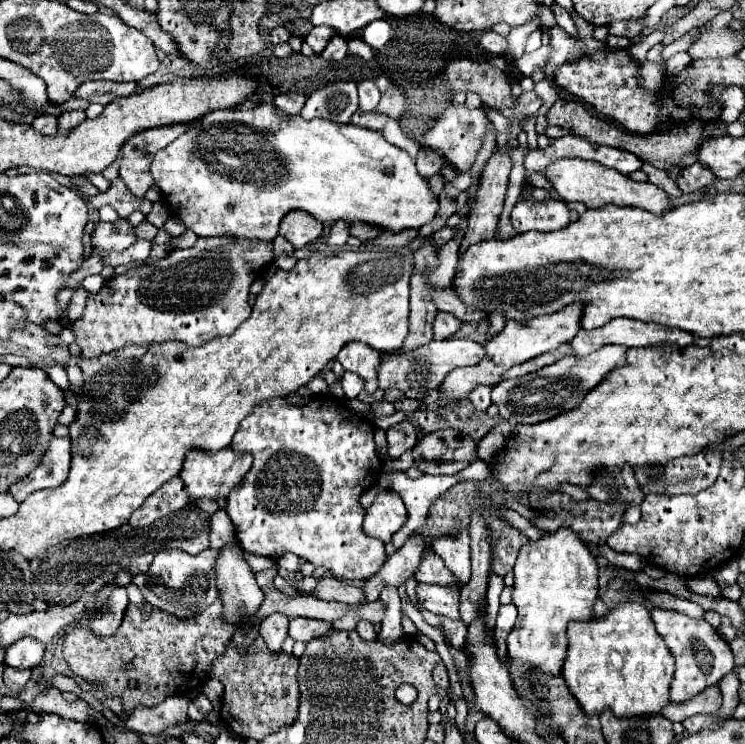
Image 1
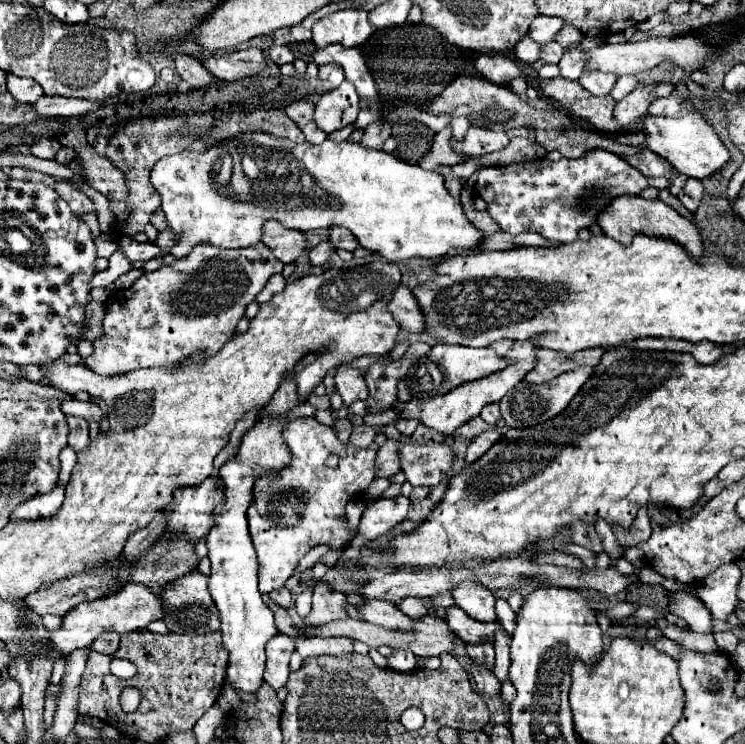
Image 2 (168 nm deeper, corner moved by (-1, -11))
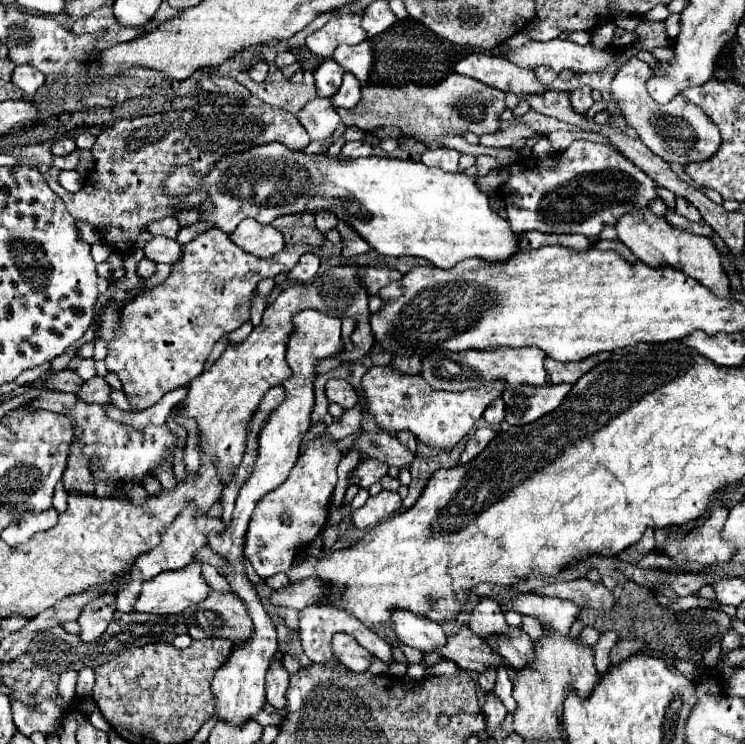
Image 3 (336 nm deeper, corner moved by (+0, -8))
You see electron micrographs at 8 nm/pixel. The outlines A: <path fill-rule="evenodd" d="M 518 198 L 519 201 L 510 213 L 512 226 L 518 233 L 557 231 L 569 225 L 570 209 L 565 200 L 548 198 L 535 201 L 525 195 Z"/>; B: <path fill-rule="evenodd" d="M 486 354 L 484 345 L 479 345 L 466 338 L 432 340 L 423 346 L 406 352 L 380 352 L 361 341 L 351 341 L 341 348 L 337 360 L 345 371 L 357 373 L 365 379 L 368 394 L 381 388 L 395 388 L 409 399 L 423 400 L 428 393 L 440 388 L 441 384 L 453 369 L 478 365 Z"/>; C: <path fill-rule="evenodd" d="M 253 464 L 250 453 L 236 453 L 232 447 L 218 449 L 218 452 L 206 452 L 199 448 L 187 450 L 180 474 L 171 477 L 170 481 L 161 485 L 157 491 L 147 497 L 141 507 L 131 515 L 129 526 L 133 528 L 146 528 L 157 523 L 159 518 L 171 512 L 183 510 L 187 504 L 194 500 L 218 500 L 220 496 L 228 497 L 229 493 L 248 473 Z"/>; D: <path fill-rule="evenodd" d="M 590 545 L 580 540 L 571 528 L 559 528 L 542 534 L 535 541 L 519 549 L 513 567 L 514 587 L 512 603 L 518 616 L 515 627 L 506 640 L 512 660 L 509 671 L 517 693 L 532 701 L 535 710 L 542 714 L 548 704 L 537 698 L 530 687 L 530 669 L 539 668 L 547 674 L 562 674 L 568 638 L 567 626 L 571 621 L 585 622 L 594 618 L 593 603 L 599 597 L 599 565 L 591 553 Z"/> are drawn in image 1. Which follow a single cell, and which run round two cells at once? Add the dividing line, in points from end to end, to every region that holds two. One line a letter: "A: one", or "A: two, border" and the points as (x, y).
A: one
B: two, border (382, 352), (377, 366), (377, 383), (379, 387)
C: two, border (180, 474), (179, 477), (183, 481), (187, 496), (191, 500)
D: one

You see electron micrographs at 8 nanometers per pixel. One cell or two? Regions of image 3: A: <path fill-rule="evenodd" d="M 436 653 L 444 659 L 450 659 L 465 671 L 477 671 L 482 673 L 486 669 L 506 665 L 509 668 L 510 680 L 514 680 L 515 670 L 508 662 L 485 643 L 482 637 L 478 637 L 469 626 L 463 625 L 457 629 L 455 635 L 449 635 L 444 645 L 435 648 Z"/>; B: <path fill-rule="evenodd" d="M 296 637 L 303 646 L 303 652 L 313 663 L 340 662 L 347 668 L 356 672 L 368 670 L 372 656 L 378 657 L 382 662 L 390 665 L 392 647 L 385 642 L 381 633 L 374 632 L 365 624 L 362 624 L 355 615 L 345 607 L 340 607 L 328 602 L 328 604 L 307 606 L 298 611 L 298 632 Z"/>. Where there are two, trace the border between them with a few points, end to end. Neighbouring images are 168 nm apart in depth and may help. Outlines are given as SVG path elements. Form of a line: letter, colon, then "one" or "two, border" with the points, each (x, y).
A: one
B: two, border (372, 655), (350, 634), (344, 631), (337, 631), (329, 641), (332, 656), (336, 661)

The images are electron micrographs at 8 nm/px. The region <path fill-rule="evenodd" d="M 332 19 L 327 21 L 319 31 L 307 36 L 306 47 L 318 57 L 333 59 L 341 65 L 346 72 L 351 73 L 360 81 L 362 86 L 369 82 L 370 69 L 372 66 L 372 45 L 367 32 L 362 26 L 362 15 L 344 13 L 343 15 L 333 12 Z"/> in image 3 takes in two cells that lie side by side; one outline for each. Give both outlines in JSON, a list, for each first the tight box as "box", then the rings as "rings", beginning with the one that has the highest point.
[{"box":[306,12,368,58],"rings":[[[333,12],[332,19],[327,21],[319,31],[307,36],[306,47],[318,57],[331,58],[336,47],[342,44],[359,45],[368,41],[368,35],[362,26],[362,15]]]},{"box":[330,39,373,86],"rings":[[[369,39],[355,46],[346,44],[337,46],[330,59],[356,77],[362,86],[368,84],[373,61],[372,45]]]}]

